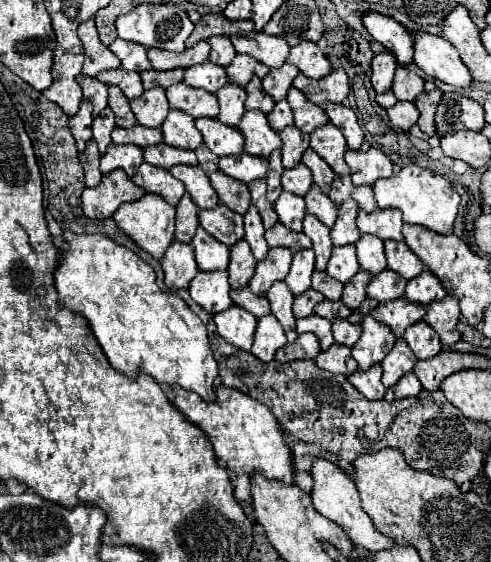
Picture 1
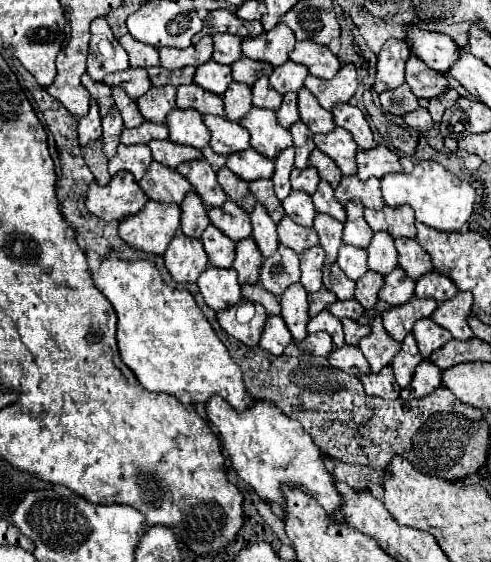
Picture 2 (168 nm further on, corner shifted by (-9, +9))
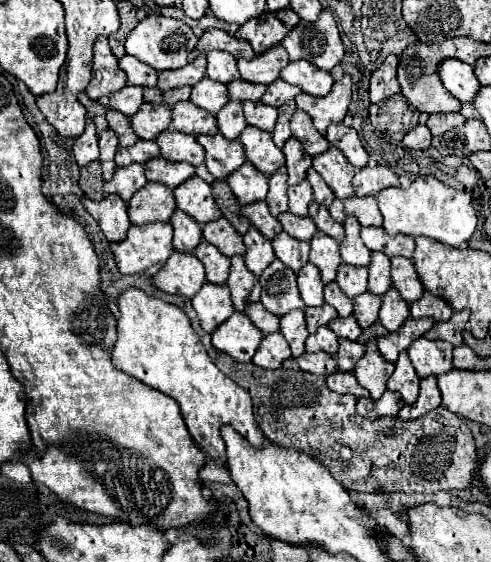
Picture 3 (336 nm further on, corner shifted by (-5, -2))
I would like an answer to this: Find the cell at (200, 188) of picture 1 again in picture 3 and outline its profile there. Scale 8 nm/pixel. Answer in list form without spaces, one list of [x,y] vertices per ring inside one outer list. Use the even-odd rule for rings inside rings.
[[[191,176],[183,184],[179,184],[173,192],[175,192],[177,208],[187,212],[199,224],[207,224],[211,220],[221,218],[221,210],[217,208],[211,196],[211,186],[203,178]]]

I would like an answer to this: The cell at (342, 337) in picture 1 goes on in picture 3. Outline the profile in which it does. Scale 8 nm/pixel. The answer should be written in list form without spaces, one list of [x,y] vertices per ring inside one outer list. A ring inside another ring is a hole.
[[[339,338],[339,352],[337,352],[337,364],[339,370],[353,370],[357,360],[365,354],[365,346],[353,340]]]

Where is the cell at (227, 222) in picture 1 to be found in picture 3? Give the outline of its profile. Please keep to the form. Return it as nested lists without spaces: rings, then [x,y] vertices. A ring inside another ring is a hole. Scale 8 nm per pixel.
[[[219,218],[213,222],[207,222],[203,226],[203,238],[207,242],[211,242],[213,246],[217,246],[225,256],[243,256],[245,254],[245,244],[243,244],[243,236],[235,232],[235,228],[229,224],[229,220]]]

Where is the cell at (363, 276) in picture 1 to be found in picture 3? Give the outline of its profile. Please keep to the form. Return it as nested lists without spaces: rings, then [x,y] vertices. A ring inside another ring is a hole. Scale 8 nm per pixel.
[[[363,292],[357,298],[353,298],[353,316],[357,318],[361,328],[369,328],[377,320],[377,312],[381,306],[381,296]]]

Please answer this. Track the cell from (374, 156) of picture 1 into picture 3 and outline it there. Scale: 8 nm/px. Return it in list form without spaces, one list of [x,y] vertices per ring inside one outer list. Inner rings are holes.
[[[365,166],[353,178],[353,188],[357,196],[367,196],[367,194],[377,196],[383,188],[389,186],[399,186],[399,178],[387,166],[373,166],[373,168]]]

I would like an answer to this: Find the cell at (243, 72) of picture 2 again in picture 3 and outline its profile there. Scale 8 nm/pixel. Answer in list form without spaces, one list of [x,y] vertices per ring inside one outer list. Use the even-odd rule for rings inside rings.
[[[241,78],[229,82],[229,98],[231,100],[241,100],[241,102],[253,100],[253,102],[257,102],[257,100],[261,100],[263,92],[265,92],[263,84],[253,84],[253,82],[247,82]]]

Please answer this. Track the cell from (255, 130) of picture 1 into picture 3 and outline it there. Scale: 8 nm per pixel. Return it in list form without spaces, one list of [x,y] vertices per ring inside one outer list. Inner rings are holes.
[[[247,126],[241,136],[239,142],[245,148],[245,156],[247,160],[259,168],[263,174],[271,176],[273,172],[277,172],[281,166],[285,166],[285,156],[283,150],[277,148],[271,140],[271,134],[261,130],[261,128],[251,128]]]

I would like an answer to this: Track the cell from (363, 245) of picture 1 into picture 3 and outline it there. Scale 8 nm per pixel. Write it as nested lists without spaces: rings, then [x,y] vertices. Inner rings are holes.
[[[373,252],[371,262],[369,262],[369,290],[377,296],[381,296],[389,286],[391,286],[391,262],[389,256],[383,252]]]

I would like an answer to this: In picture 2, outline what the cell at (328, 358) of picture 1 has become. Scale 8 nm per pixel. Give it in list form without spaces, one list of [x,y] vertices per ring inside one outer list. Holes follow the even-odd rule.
[[[343,345],[341,349],[335,349],[327,359],[329,359],[331,367],[337,367],[355,377],[363,377],[363,375],[371,373],[369,363],[365,361],[363,353],[353,345]]]

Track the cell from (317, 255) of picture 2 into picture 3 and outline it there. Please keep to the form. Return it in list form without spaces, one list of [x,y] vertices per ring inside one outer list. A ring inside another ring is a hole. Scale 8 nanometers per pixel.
[[[305,264],[297,272],[297,284],[305,306],[321,306],[323,304],[323,282],[313,264]]]

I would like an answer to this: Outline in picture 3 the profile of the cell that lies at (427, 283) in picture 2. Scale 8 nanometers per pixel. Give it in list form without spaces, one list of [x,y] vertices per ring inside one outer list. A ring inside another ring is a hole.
[[[425,292],[417,302],[411,304],[411,316],[413,318],[423,318],[429,316],[433,320],[449,320],[453,314],[453,308],[439,296],[433,296]]]

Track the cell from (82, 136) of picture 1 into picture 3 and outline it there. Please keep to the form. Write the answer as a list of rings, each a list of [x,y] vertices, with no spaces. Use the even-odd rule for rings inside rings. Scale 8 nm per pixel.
[[[87,122],[83,134],[75,138],[73,154],[75,154],[75,160],[77,160],[79,166],[85,166],[85,164],[89,164],[93,160],[99,160],[99,146],[97,146],[95,124]]]

